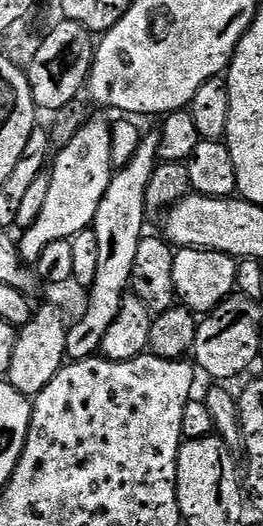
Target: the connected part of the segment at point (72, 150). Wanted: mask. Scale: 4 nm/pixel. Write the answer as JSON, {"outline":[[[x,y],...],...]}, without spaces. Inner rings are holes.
{"outline":[[[106,121],[87,122],[68,140],[67,147],[59,155],[54,155],[49,170],[51,183],[45,196],[45,208],[41,208],[41,216],[37,216],[35,223],[22,231],[23,239],[20,237],[17,242],[19,256],[24,262],[34,264],[38,262],[41,252],[49,248],[49,244],[73,239],[82,230],[92,229],[97,208],[111,183],[113,167],[109,156],[110,143],[111,128]]]}

